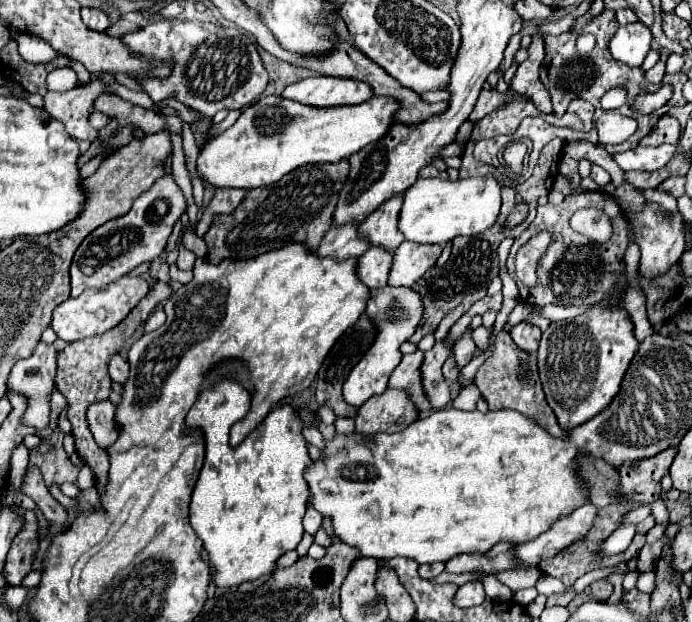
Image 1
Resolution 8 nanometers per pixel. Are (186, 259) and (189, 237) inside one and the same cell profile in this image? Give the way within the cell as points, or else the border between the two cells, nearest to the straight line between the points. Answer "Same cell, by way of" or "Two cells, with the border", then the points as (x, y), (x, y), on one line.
Two cells, with the border (182, 246), (185, 249), (187, 249), (187, 251), (191, 251), (191, 253), (194, 253), (196, 258)

